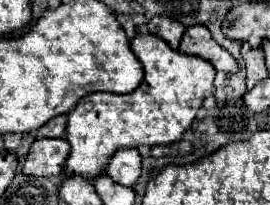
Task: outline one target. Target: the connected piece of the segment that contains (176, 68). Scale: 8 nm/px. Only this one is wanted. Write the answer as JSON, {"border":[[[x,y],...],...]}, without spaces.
{"border":[[[138,34],[130,48],[144,66],[144,80],[130,94],[92,92],[78,100],[68,112],[66,140],[72,150],[64,174],[84,174],[84,178],[92,180],[104,172],[108,154],[118,150],[118,146],[138,148],[178,142],[182,132],[194,122],[206,92],[212,92],[216,70],[204,58],[180,54],[156,34]]]}

